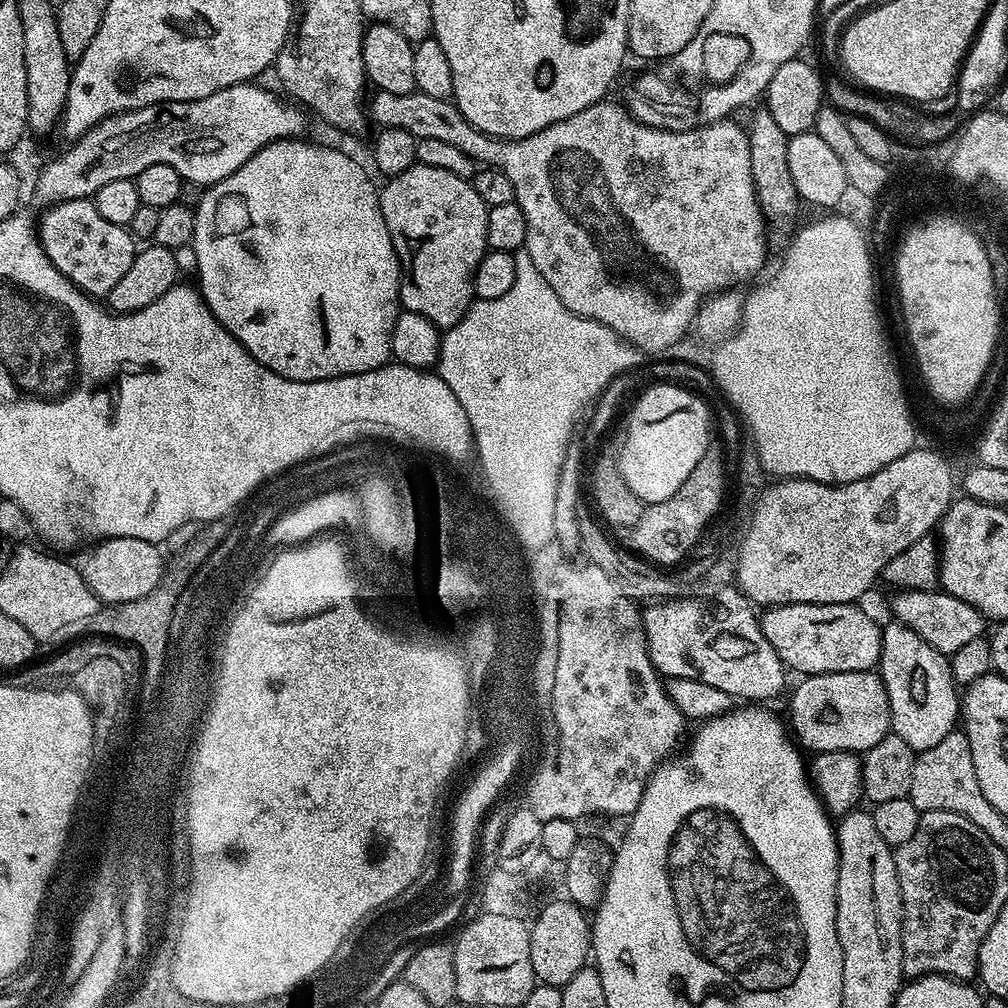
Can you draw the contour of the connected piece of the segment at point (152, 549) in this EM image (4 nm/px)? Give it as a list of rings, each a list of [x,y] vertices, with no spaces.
[[[109,536],[97,544],[100,545],[89,554],[88,561],[82,564],[82,571],[85,582],[101,605],[115,606],[134,602],[161,587],[164,560],[160,557],[161,549],[153,541]]]

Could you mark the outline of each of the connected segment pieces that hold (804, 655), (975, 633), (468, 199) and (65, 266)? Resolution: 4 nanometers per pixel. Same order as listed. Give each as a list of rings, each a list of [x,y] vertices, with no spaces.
[[[778,604],[767,609],[760,620],[766,642],[774,646],[785,669],[792,668],[804,676],[817,676],[827,672],[871,672],[880,663],[882,654],[882,628],[875,624],[856,604]]]
[[[900,590],[895,593],[892,600],[892,612],[899,623],[905,624],[914,634],[918,634],[930,646],[934,646],[939,652],[951,654],[957,652],[966,642],[974,642],[985,631],[986,617],[974,606],[962,602],[962,598],[949,596],[943,590],[931,592],[914,592]]]
[[[411,164],[402,174],[391,177],[385,188],[379,189],[380,209],[390,230],[394,250],[400,263],[400,303],[403,311],[422,314],[430,318],[441,330],[453,328],[471,306],[476,291],[474,278],[485,252],[489,251],[486,238],[488,205],[478,198],[471,180],[464,180],[450,170],[438,170],[438,166]]]
[[[91,199],[62,200],[51,205],[45,212],[48,213],[41,220],[38,220],[38,235],[46,258],[50,258],[50,262],[56,269],[74,287],[85,292],[87,296],[93,298],[107,297],[108,292],[114,290],[114,285],[126,275],[126,270],[130,270],[130,262],[134,262],[136,257],[138,244],[132,233],[128,231],[125,225],[115,224],[102,218],[102,214],[98,214],[96,205]]]

